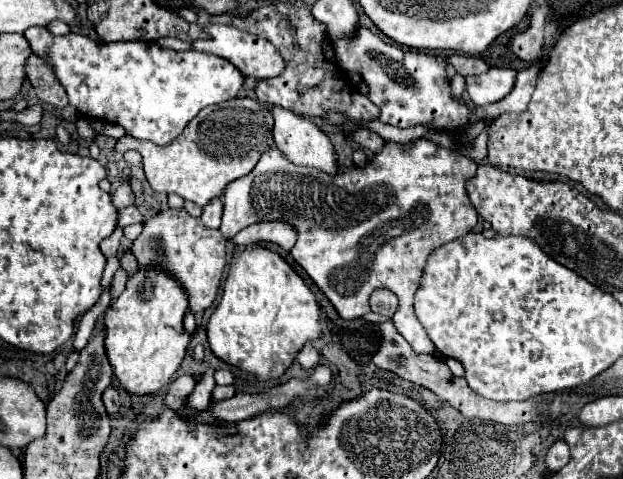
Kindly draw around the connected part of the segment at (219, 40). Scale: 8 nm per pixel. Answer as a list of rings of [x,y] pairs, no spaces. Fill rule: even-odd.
[[[210,25],[204,31],[206,31],[208,39],[194,41],[192,49],[202,51],[202,53],[210,53],[210,55],[216,55],[216,57],[224,57],[242,75],[248,75],[248,77],[254,77],[254,79],[276,77],[276,75],[282,73],[282,69],[284,69],[282,55],[278,53],[278,49],[270,41],[266,41],[262,37],[256,37],[256,35],[248,33],[248,31],[240,31],[240,29],[232,27],[232,25]]]

